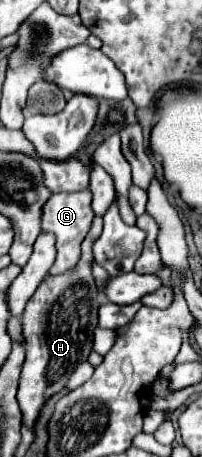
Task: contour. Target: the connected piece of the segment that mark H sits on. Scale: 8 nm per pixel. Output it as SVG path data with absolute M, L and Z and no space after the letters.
M95 216L89 234L83 240L81 260L77 262L75 270L69 270L67 274L57 274L57 276L49 274L39 284L37 292L29 300L25 314L21 318L27 358L21 370L17 398L19 398L19 406L29 428L33 428L45 400L53 396L57 390L65 388L65 382L71 376L71 372L81 362L85 362L91 352L93 330L97 328L97 310L101 306L99 304L101 296L99 296L95 278L91 274L91 266L93 266L91 246L99 238L101 230L103 230L103 220Z

